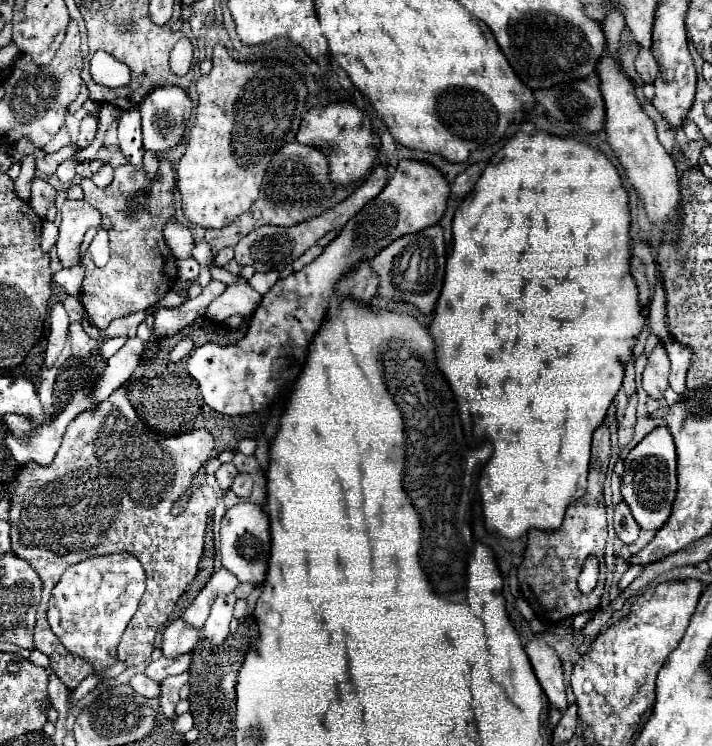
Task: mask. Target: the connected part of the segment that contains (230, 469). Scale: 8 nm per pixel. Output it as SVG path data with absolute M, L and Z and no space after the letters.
M232 462L222 464L222 466L216 470L216 480L218 480L220 488L222 488L222 490L228 490L228 488L232 486L232 480L234 480L236 474L238 474L238 470L236 470L236 466L234 466Z

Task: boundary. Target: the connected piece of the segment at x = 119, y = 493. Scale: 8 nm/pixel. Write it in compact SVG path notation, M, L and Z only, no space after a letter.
M100 402L96 408L82 412L70 422L64 432L62 448L58 450L56 460L50 466L44 468L36 464L26 464L18 474L18 486L14 488L10 510L12 552L28 560L44 582L42 602L34 628L34 648L38 648L50 658L52 672L68 686L68 690L74 690L88 674L92 674L92 666L86 660L68 652L56 638L56 634L52 634L46 620L52 586L56 586L68 566L78 564L80 560L114 552L130 552L132 556L136 556L146 570L146 592L120 640L118 660L126 662L128 666L138 666L146 662L154 650L156 632L168 622L168 616L174 612L180 594L198 574L208 512L214 510L218 496L214 490L198 492L200 488L190 488L190 484L198 470L208 462L214 444L216 442L208 430L194 430L190 434L180 436L164 436L150 426L144 426L144 422L140 422L140 418L136 416L132 404L102 406Z

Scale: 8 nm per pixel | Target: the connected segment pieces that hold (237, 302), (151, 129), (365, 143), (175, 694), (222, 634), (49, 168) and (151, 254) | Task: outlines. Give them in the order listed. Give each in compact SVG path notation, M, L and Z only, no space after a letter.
M240 278L236 284L228 286L226 292L222 296L218 296L208 306L206 316L216 322L222 322L234 314L248 318L256 310L256 306L260 304L260 300L262 300L262 296L256 290L252 290L244 278Z
M160 86L144 102L140 104L142 112L142 136L144 136L144 148L152 152L164 152L178 142L184 142L186 138L186 126L192 112L192 100L188 94L178 86Z
M332 104L326 108L312 108L302 118L296 142L320 148L330 160L330 180L336 186L344 186L362 178L378 154L380 140L372 132L370 118L352 104Z
M188 672L180 674L180 676L168 676L160 686L162 686L162 696L160 696L160 706L162 706L162 712L166 718L174 720L176 712L176 704L180 700L180 688L188 682Z
M226 594L214 600L210 616L202 628L202 634L206 640L210 640L212 644L222 644L228 636L228 626L232 620L232 612L234 612L234 602L236 596L234 594Z
M64 146L60 152L36 160L36 168L38 168L40 172L44 172L44 174L53 174L56 172L58 164L60 164L62 160L70 158L74 152L76 152L76 146Z
M158 158L156 178L148 178L144 168L132 164L122 164L114 168L114 180L106 188L98 188L90 178L80 182L84 190L84 200L98 208L104 218L104 228L110 236L110 260L104 268L96 268L88 246L96 230L88 230L80 246L80 262L86 268L80 302L88 308L88 318L98 330L106 330L108 324L118 316L128 316L138 310L152 308L160 302L172 282L178 276L176 258L164 240L164 226L176 220L174 214L174 170L172 162Z

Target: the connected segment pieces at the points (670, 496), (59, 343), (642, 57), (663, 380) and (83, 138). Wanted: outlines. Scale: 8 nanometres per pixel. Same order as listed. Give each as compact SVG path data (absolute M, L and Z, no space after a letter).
M666 426L654 428L646 434L638 446L630 450L624 460L624 476L622 476L622 498L630 506L634 520L644 530L658 530L670 516L670 508L676 494L676 448L672 442L672 434Z
M58 302L50 312L50 334L48 334L44 360L56 360L58 352L62 352L67 341L68 324L70 324L70 320L64 310L64 304Z
M640 48L638 56L636 56L636 72L640 74L642 82L654 82L656 74L658 74L658 62L652 56L652 50Z
M662 342L656 344L656 348L652 350L650 358L648 358L648 364L644 368L644 374L642 374L642 388L658 398L664 394L666 386L668 386L668 370L670 370L670 360L668 360L668 352L664 348Z
M92 112L88 114L82 122L80 122L80 132L78 132L78 148L86 148L90 146L90 142L96 136L96 126L98 126L98 114Z

